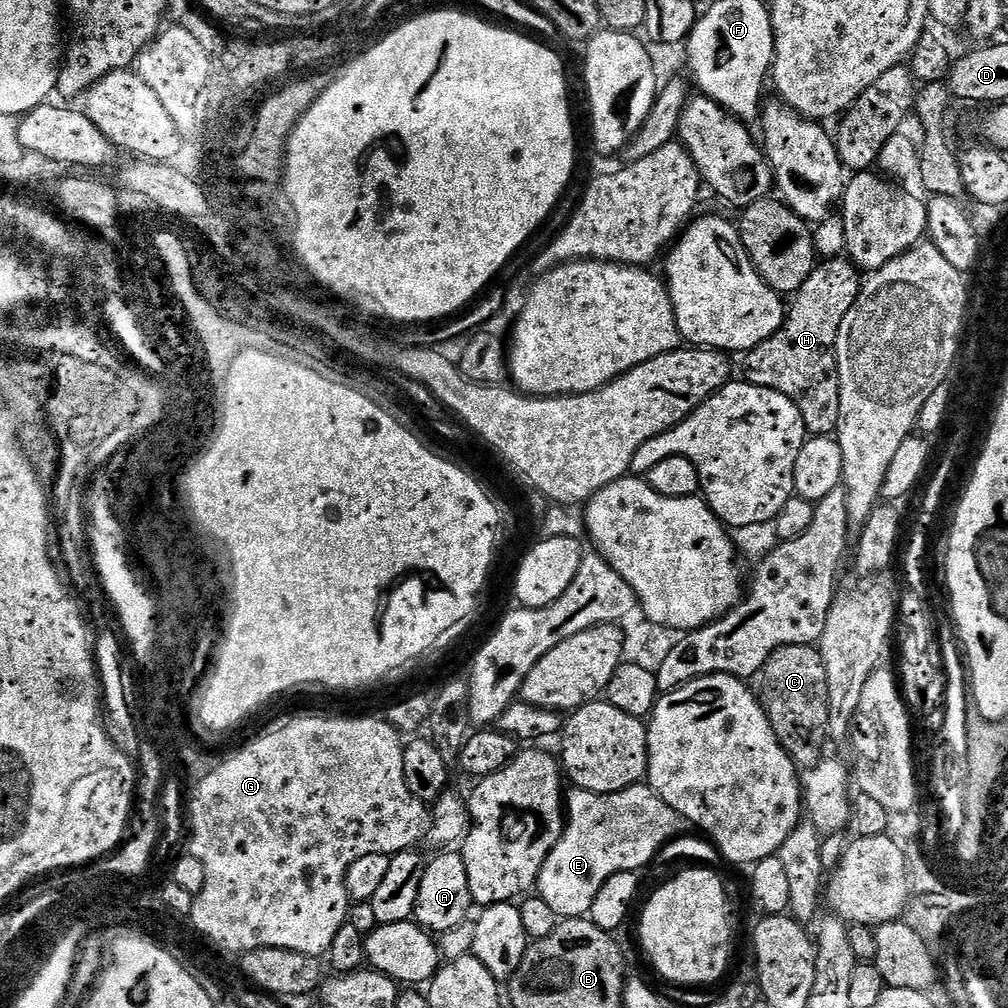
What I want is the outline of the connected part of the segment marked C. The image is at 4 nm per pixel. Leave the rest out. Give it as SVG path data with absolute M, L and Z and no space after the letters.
M813 645L779 647L760 673L760 694L775 736L799 769L817 768L828 743L829 682L819 649Z

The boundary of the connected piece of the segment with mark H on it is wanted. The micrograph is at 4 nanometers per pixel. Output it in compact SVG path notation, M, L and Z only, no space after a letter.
M821 259L801 288L791 297L786 308L783 326L770 338L766 338L766 342L762 342L758 347L752 348L746 353L747 383L786 394L786 398L790 398L790 402L794 402L794 406L798 406L798 414L802 414L804 430L809 437L832 436L838 426L840 383L838 382L838 362L836 361L836 339L838 330L842 326L842 318L846 318L846 314L850 314L850 306L854 306L862 283L860 269L852 263L851 259L843 259Z

